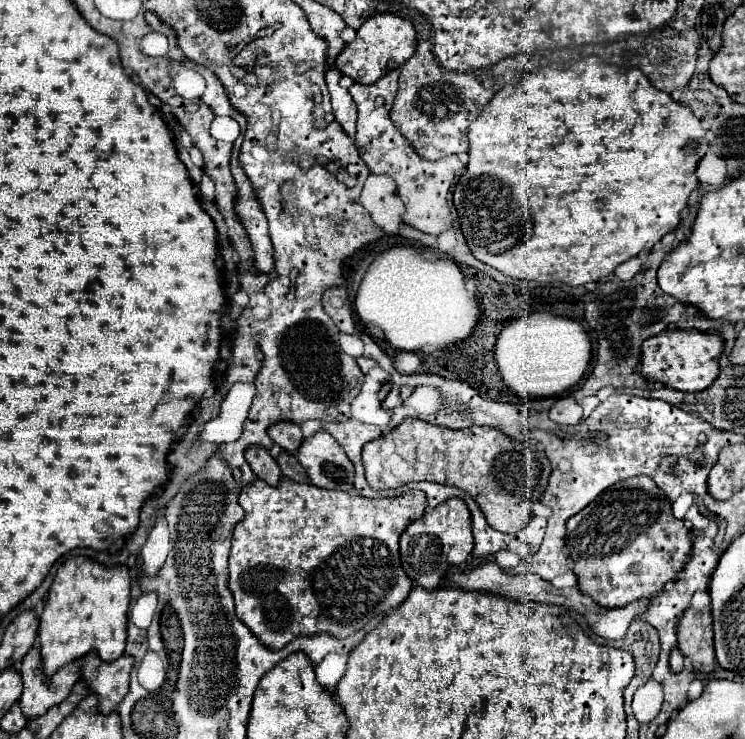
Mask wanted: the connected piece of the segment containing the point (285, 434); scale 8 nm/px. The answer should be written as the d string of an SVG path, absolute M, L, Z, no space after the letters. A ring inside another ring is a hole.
M288 422L274 424L268 430L268 434L284 452L290 452L290 454L296 454L296 450L300 448L300 444L304 440L300 426L298 424L288 424Z

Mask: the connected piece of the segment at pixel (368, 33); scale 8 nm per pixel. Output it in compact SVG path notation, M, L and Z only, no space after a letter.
M378 14L368 18L356 32L356 40L346 44L346 48L336 58L336 68L350 76L358 84L374 84L378 78L394 68L400 68L416 50L416 30L410 20L394 14Z

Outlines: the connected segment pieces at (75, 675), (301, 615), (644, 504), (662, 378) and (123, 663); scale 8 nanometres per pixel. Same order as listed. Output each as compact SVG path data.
M32 648L20 664L20 676L24 680L20 708L26 720L34 720L42 716L48 708L60 704L70 694L72 686L80 678L80 664L72 662L68 666L62 666L54 676L46 678L46 674L42 674L38 648Z
M282 478L280 484L268 486L264 480L254 480L240 494L244 520L236 524L230 552L230 582L234 594L236 616L260 638L270 650L280 650L298 636L330 634L334 638L348 638L370 622L370 610L342 612L342 602L374 602L368 594L368 584L352 576L376 576L376 582L394 584L394 560L400 560L398 540L406 526L426 512L426 494L408 492L400 498L362 498L334 490L322 490L314 484L298 484Z
M636 476L610 486L584 510L572 516L566 522L566 546L574 562L572 570L578 578L580 592L588 594L602 608L622 608L632 600L652 598L666 582L674 580L684 568L684 560L692 550L692 540L684 522L672 516L672 504L656 482L648 476Z
M664 330L642 344L642 356L636 372L680 392L702 392L712 386L720 372L718 358L722 350L724 342L720 334L700 330Z
M96 654L82 658L82 680L92 694L98 694L98 712L110 714L128 694L128 680L134 658L120 656L114 662L102 662Z

